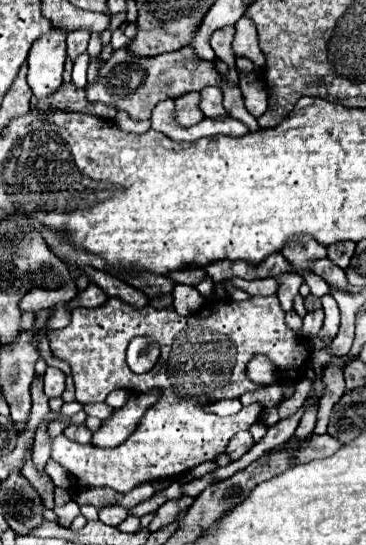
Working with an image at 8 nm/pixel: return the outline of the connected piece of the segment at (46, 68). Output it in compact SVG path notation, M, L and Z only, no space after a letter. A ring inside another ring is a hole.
M52 29L32 45L28 55L28 85L36 99L46 99L60 89L64 61L66 33L62 29Z

